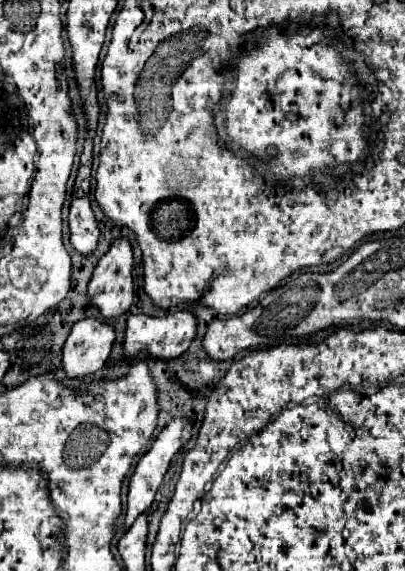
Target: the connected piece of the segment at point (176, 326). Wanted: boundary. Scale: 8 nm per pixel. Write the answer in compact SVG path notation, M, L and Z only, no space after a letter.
M178 311L166 317L148 317L148 315L128 315L126 323L126 337L122 343L124 359L136 357L138 353L146 351L152 359L158 361L170 361L174 357L180 357L188 347L190 341L196 335L196 319L188 311Z

